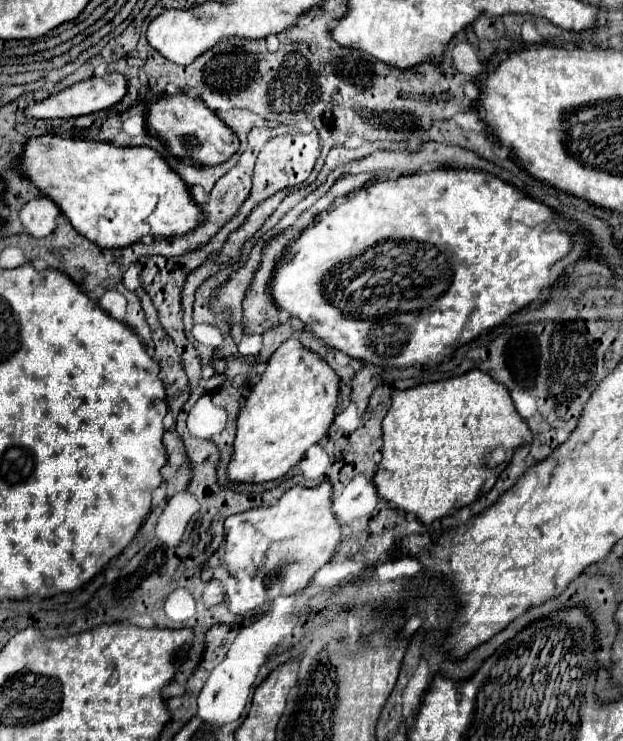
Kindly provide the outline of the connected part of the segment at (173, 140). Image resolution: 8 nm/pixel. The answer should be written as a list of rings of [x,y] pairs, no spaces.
[[[174,94],[158,98],[148,106],[148,134],[164,142],[166,150],[178,158],[188,158],[198,164],[222,164],[240,146],[238,136],[204,104],[202,98],[188,94]]]

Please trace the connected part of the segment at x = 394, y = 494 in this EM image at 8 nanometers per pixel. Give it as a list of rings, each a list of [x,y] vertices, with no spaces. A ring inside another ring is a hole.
[[[470,370],[462,376],[440,382],[420,384],[410,390],[396,390],[392,394],[392,406],[382,422],[382,434],[382,462],[374,476],[378,496],[392,502],[402,512],[416,514],[424,524],[432,524],[436,518],[454,514],[462,506],[472,504],[492,468],[508,464],[518,446],[532,442],[532,432],[516,412],[510,392],[480,370]],[[498,446],[504,448],[504,454],[496,454]]]

